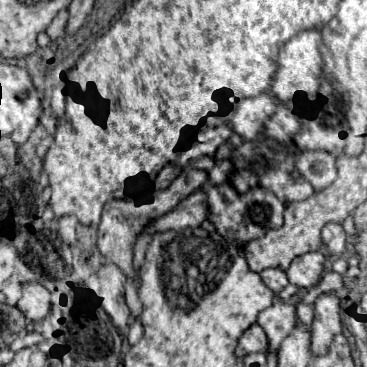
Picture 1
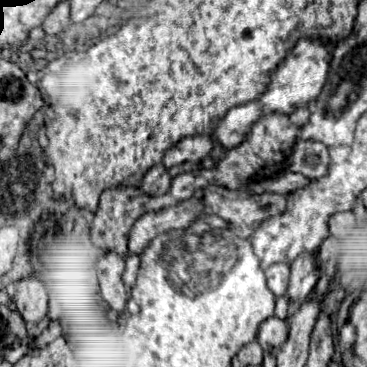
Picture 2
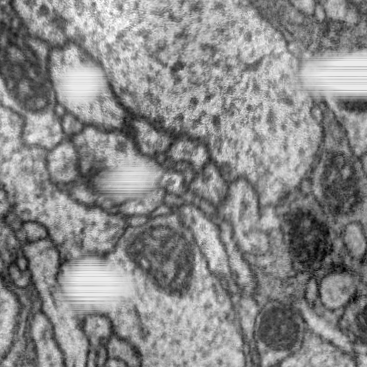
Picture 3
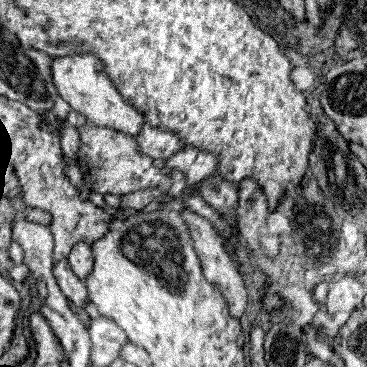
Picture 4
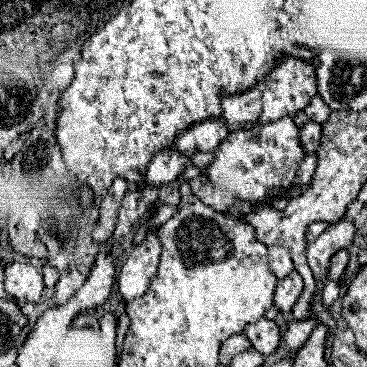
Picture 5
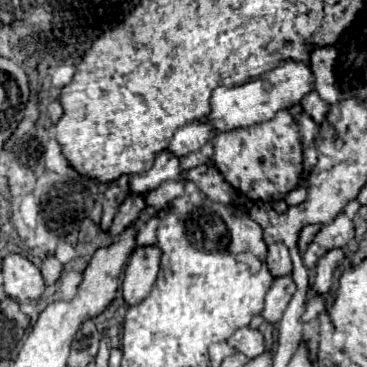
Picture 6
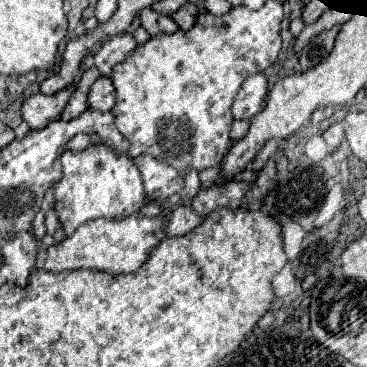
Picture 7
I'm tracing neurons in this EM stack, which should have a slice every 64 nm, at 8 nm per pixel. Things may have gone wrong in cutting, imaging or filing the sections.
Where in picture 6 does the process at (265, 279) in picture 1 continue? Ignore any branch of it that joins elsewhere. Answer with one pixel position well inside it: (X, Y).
(279, 264)

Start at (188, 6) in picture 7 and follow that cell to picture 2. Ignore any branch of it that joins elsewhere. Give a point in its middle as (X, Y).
(252, 355)

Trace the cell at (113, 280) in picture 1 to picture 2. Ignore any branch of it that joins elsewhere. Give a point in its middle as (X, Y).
(109, 270)

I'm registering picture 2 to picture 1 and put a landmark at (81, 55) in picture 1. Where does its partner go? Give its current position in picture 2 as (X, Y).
(80, 56)

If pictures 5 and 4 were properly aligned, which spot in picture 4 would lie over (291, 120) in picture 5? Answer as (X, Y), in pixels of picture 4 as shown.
(87, 119)

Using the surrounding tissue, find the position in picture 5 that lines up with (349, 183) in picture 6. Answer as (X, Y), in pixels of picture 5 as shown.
(350, 180)

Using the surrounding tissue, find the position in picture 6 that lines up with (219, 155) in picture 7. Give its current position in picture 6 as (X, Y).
(160, 214)

